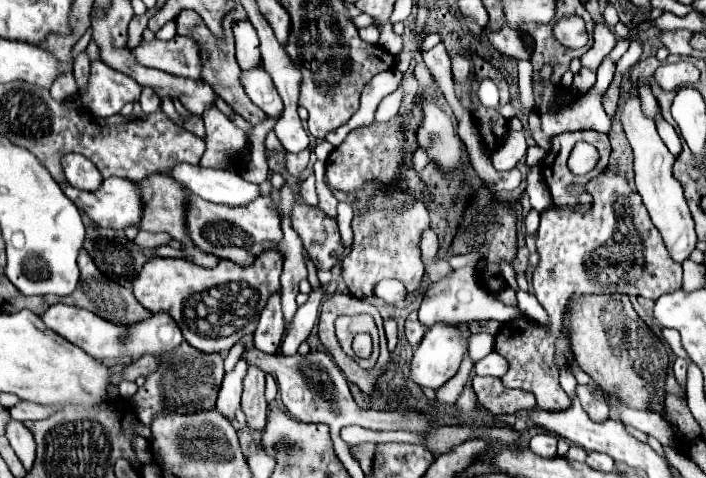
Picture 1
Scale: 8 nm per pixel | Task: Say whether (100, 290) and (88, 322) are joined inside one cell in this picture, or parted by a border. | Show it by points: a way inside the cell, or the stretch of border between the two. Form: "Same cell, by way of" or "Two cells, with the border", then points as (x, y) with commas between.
Two cells, with the border (61, 302), (66, 305), (87, 309), (94, 313), (94, 315), (98, 315), (98, 317), (102, 317), (102, 319), (119, 326), (132, 326), (148, 319)

